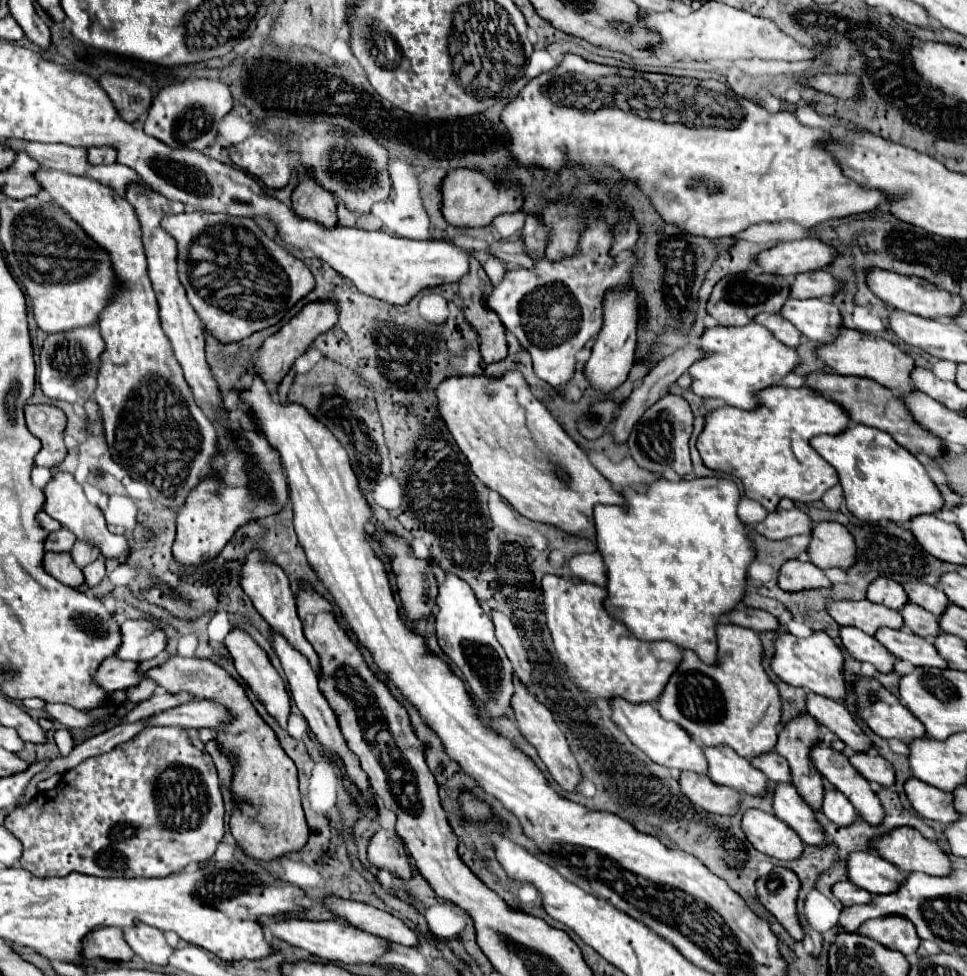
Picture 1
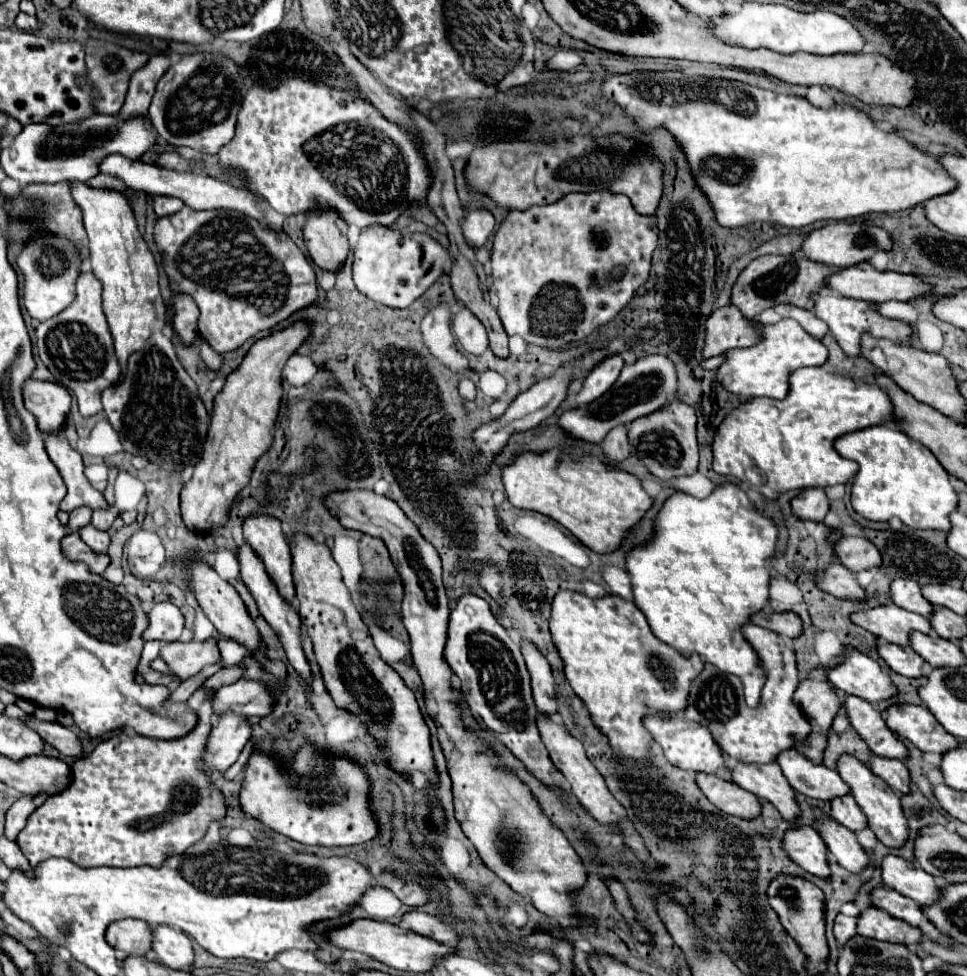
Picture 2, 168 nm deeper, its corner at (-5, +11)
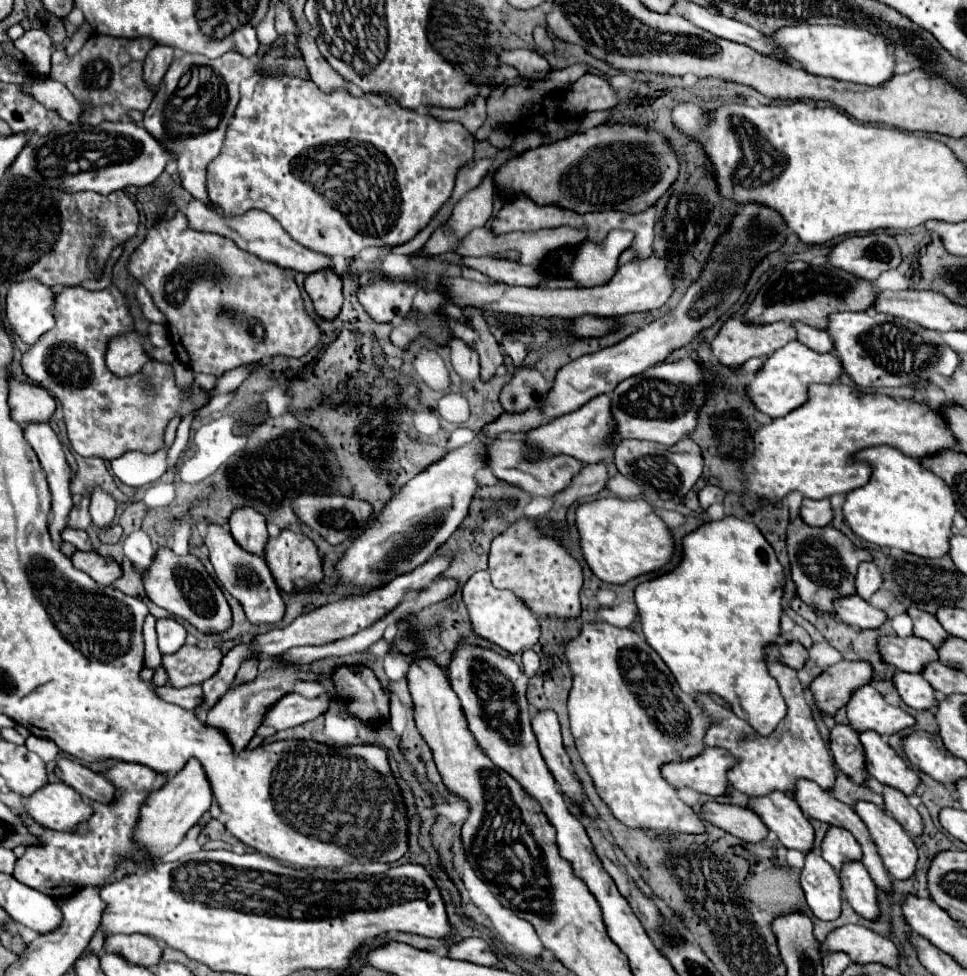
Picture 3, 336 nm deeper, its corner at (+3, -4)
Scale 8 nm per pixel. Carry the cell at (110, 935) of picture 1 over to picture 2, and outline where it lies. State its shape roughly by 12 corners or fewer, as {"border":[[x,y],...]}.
{"border":[[113,921],[105,941],[125,955],[151,951],[151,927]]}

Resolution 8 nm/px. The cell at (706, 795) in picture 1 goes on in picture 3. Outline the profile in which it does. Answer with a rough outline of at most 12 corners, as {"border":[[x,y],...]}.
{"border":[[707,802],[703,818],[743,842],[769,828],[753,810]]}

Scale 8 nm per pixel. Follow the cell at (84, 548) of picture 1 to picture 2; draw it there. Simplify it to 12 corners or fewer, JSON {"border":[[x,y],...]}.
{"border":[[95,509],[91,525],[99,531],[109,531],[117,517],[117,509]]}

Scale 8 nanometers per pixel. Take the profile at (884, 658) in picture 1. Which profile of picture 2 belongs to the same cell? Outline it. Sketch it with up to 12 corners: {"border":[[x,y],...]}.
{"border":[[877,639],[877,653],[893,671],[921,677],[923,659],[909,645]]}

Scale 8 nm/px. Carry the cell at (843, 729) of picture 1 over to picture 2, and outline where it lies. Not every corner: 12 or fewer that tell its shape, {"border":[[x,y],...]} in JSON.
{"border":[[865,699],[843,703],[851,727],[875,755],[905,759],[907,747]]}

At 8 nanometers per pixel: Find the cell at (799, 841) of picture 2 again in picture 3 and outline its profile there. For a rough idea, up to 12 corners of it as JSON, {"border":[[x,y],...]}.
{"border":[[819,852],[801,872],[807,904],[819,920],[841,914],[843,888]]}

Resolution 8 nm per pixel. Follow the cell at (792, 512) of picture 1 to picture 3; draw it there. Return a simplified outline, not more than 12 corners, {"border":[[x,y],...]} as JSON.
{"border":[[827,498],[801,504],[801,518],[809,526],[827,526],[833,510]]}

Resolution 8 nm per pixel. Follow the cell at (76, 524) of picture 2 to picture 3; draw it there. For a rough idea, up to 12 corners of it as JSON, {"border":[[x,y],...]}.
{"border":[[83,492],[81,504],[69,512],[69,526],[87,528],[89,516],[89,492]]}

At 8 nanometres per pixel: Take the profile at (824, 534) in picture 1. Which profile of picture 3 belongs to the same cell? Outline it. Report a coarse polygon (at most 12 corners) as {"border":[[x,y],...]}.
{"border":[[863,562],[857,572],[857,594],[869,600],[883,584],[881,570]]}

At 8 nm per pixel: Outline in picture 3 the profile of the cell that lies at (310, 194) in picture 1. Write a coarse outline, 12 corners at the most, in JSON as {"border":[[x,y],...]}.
{"border":[[307,276],[305,290],[323,320],[339,316],[343,306],[339,276]]}

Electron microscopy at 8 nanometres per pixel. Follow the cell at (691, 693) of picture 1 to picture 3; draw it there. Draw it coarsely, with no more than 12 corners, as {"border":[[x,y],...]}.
{"border":[[769,662],[787,714],[769,736],[707,696],[705,744],[729,750],[749,798],[825,792],[837,770],[793,668]]}

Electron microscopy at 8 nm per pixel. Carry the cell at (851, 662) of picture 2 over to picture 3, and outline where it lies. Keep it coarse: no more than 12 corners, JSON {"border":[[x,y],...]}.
{"border":[[873,686],[853,692],[847,716],[857,732],[891,736],[915,718]]}

